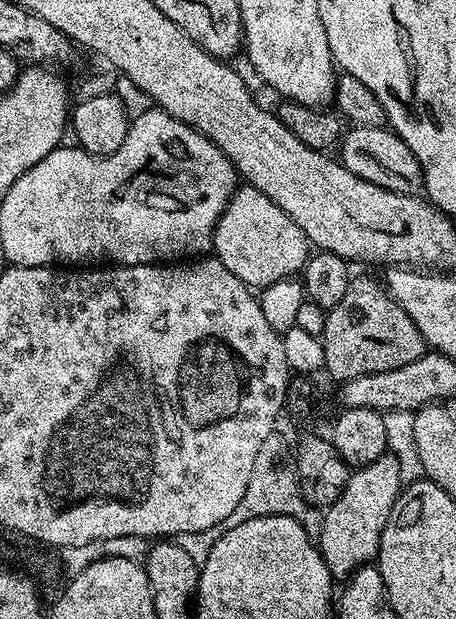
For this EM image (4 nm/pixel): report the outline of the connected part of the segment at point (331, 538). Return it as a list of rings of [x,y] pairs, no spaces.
[[[390,452],[350,473],[338,500],[324,511],[317,537],[321,557],[334,579],[346,579],[376,557],[383,527],[402,487],[399,462]]]

